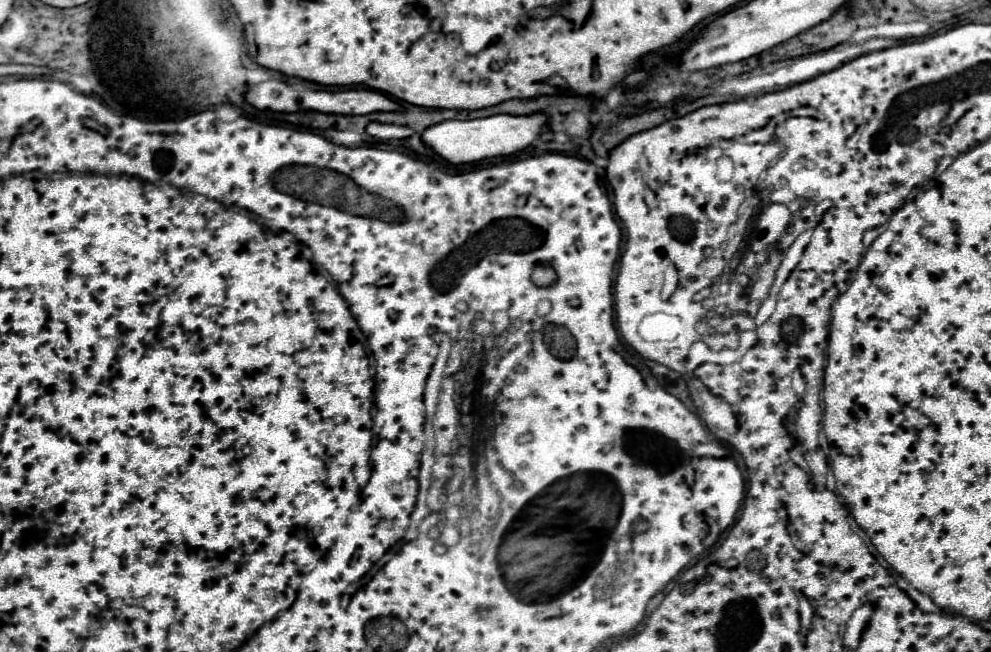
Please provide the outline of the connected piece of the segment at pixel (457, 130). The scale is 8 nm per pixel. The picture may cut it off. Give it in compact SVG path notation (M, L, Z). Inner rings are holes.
M498 114L488 118L476 118L476 120L446 120L446 122L434 124L422 134L422 140L448 162L466 164L466 162L476 162L482 158L508 156L508 154L520 152L526 146L530 146L544 130L546 130L546 116Z

